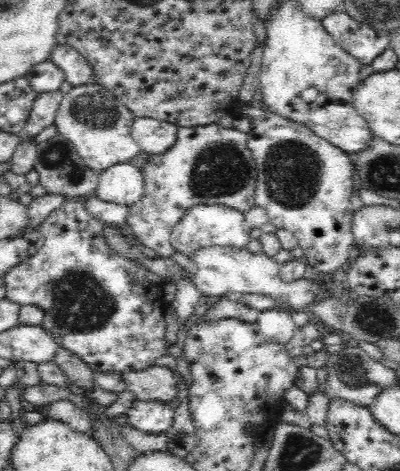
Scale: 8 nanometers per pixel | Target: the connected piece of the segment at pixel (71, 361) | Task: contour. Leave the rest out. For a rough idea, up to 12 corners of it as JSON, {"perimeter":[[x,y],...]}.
{"perimeter":[[57,345],[52,359],[80,392],[93,389],[93,371],[80,357]]}

